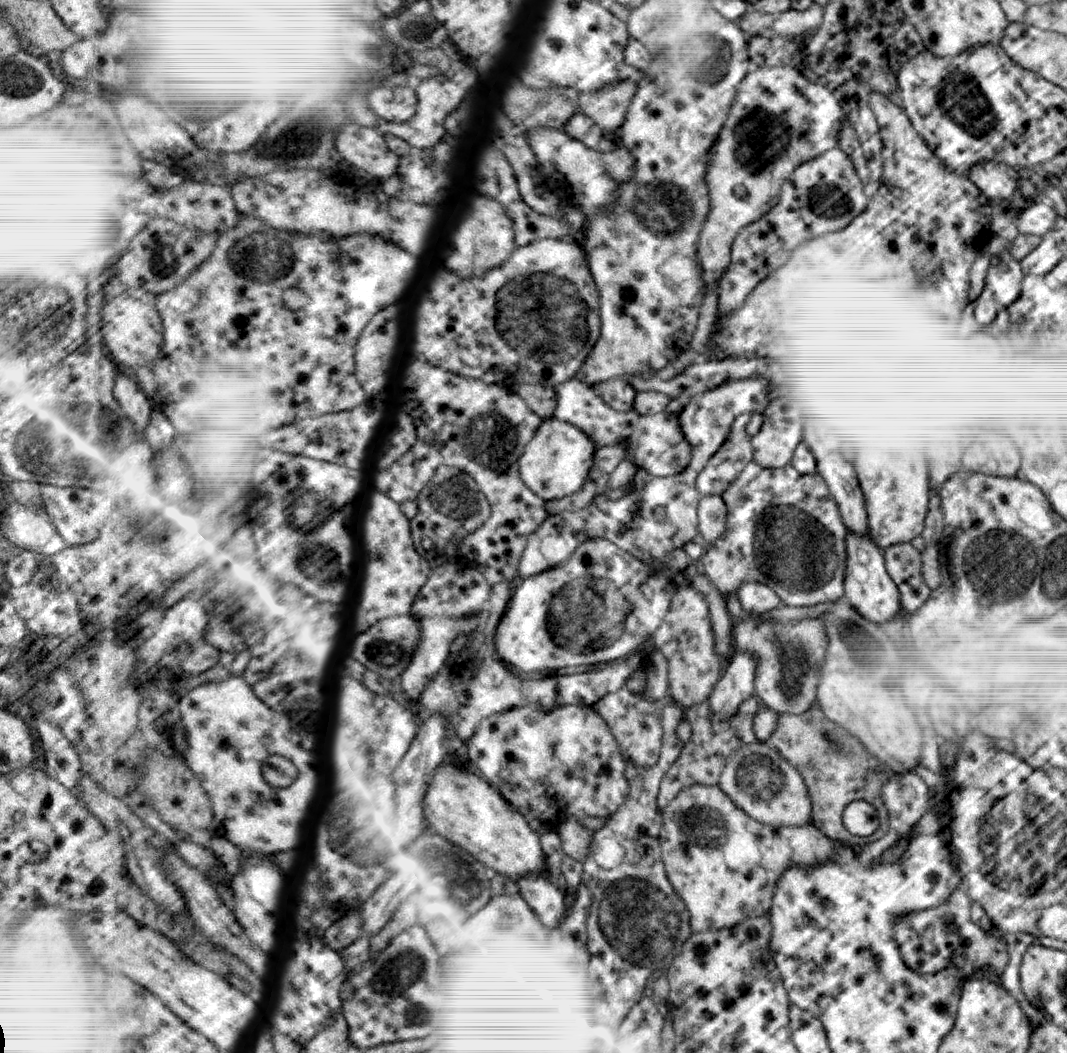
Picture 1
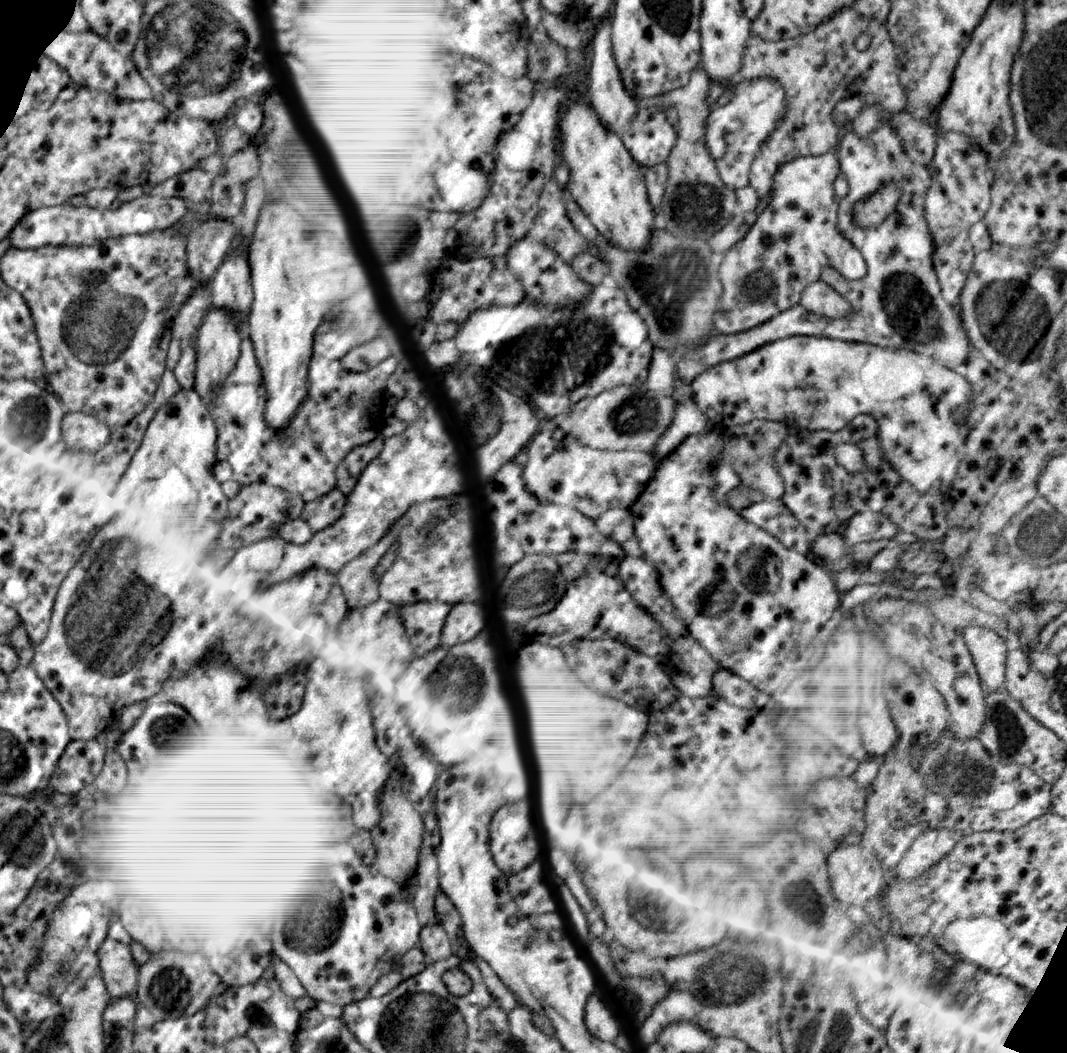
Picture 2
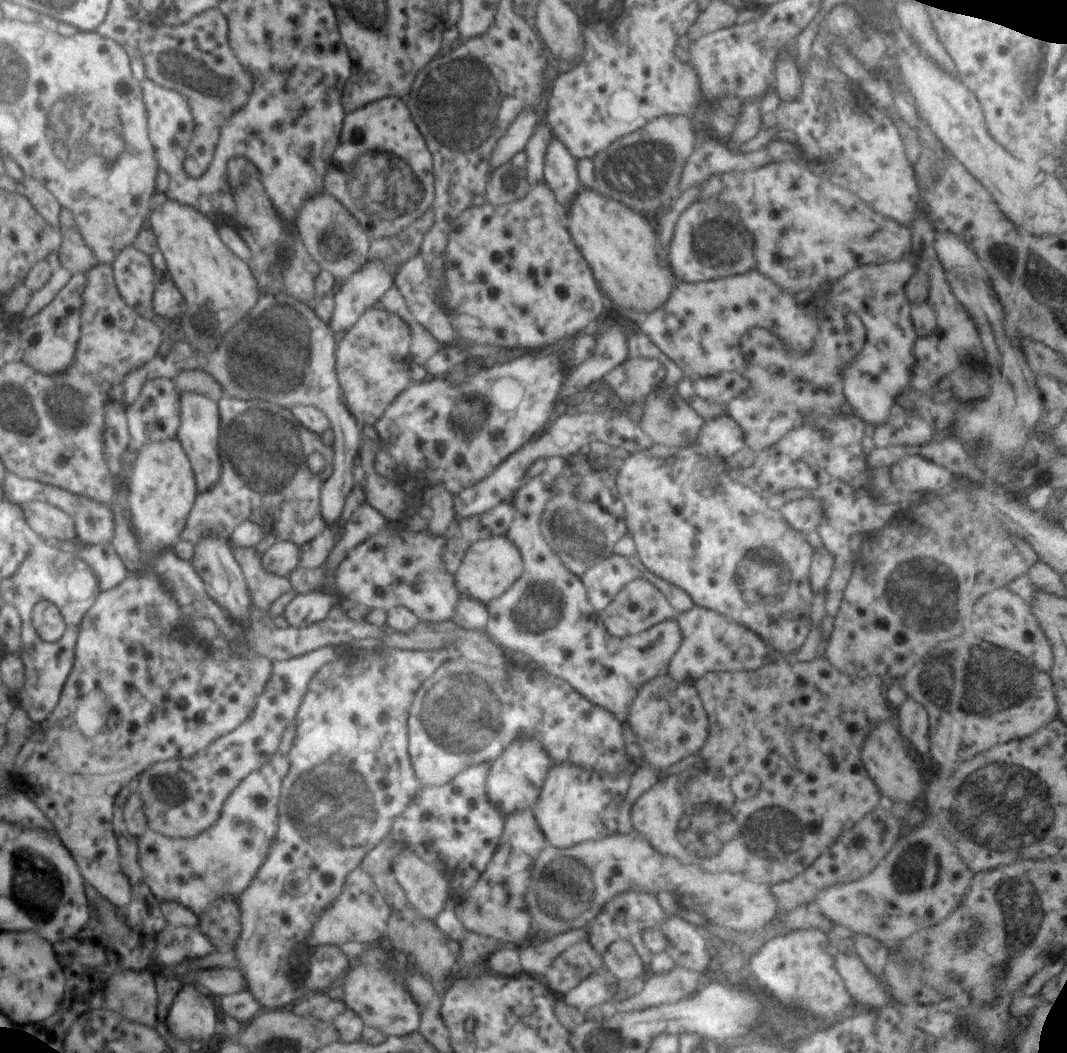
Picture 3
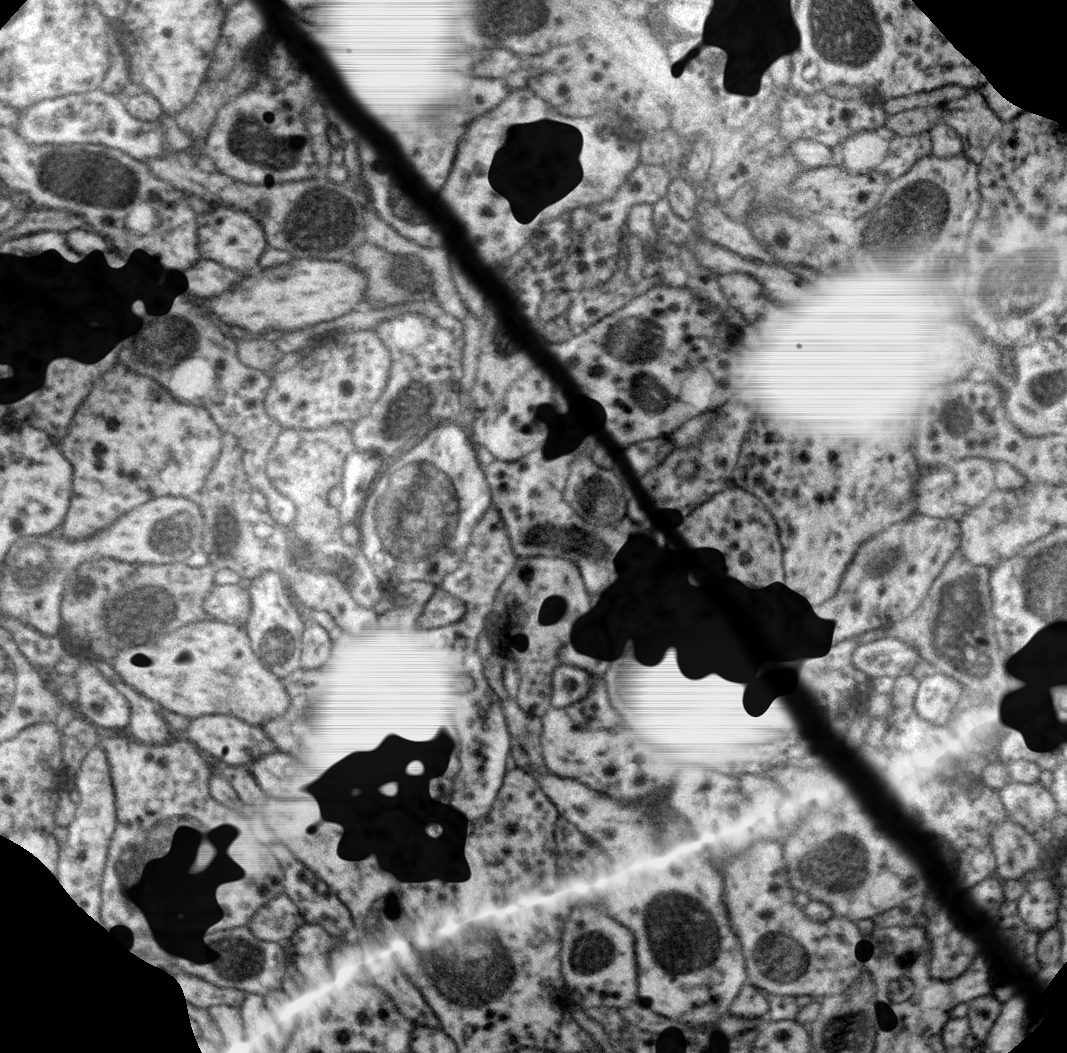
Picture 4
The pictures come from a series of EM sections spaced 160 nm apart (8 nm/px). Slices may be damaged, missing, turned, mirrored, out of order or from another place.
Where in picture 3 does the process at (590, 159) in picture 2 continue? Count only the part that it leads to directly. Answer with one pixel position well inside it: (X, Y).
(624, 254)

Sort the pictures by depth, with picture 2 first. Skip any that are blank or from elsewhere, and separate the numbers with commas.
2, 4, 1, 3

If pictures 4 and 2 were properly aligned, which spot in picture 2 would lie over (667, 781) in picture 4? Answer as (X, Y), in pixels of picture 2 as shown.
(366, 743)

